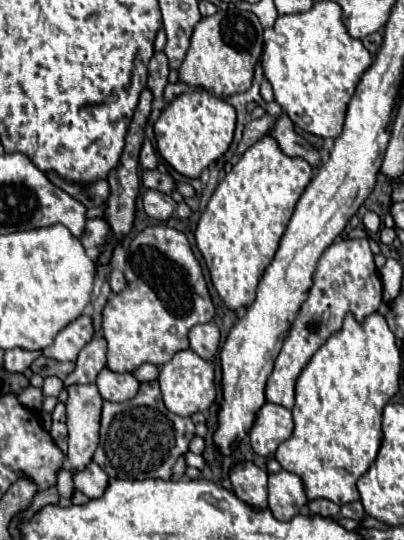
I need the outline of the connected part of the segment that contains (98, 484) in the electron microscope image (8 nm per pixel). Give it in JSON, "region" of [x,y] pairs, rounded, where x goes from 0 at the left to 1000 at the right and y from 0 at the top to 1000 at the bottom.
{"region":[[[225,856],[196,878],[181,878],[181,889],[186,889],[186,904],[225,926],[250,922],[265,896],[270,896],[270,881],[235,856]]]}

